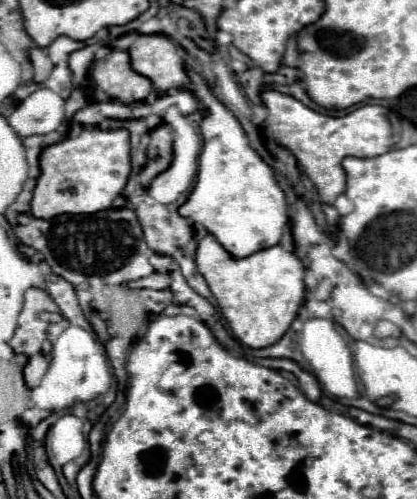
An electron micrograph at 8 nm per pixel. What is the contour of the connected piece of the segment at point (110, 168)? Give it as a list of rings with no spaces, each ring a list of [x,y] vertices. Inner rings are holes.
[[[82,130],[76,138],[48,146],[40,158],[40,178],[34,188],[32,214],[50,220],[58,214],[94,214],[112,206],[122,194],[130,176],[130,136],[128,130]]]

